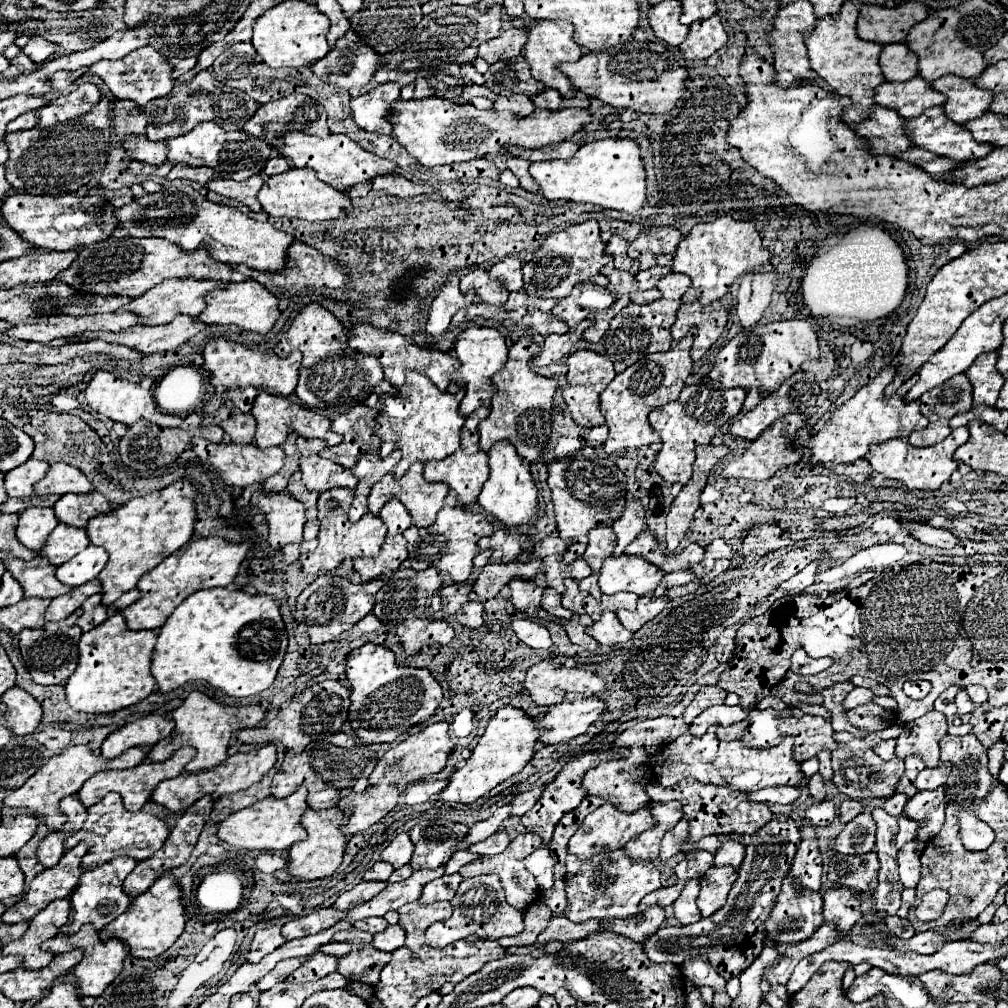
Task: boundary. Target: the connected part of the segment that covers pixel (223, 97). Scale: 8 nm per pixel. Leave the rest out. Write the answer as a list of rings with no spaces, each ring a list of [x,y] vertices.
[[[207,68],[207,70],[201,70],[193,80],[189,82],[177,82],[173,86],[173,90],[165,96],[165,98],[155,98],[151,100],[143,110],[145,110],[145,116],[147,116],[147,132],[145,136],[149,140],[165,140],[165,138],[173,138],[173,136],[183,136],[187,132],[191,132],[197,124],[201,122],[217,122],[223,130],[241,130],[245,126],[245,122],[255,114],[255,110],[259,108],[259,104],[247,96],[247,92],[241,92],[237,88],[231,88],[227,84],[221,84],[215,76],[213,76],[213,70]]]

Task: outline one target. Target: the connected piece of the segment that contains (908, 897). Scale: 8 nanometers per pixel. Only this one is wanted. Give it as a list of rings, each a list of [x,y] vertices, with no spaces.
[[[905,888],[903,896],[901,896],[901,908],[897,910],[897,916],[907,918],[907,912],[913,906],[913,902],[915,902],[915,888]]]

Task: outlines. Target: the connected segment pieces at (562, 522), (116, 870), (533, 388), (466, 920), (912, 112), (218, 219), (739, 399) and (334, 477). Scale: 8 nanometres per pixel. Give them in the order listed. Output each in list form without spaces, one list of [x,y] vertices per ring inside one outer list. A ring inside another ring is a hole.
[[[581,448],[563,460],[551,462],[547,482],[553,496],[559,536],[569,542],[563,560],[571,564],[583,556],[589,540],[587,536],[593,528],[613,526],[613,522],[619,520],[619,516],[623,514],[627,502],[625,476],[609,458],[601,458],[595,448]]]
[[[119,856],[107,864],[101,864],[99,868],[87,870],[81,874],[79,886],[75,888],[75,892],[71,894],[71,914],[69,914],[69,922],[65,926],[61,926],[63,934],[75,934],[79,932],[81,926],[91,924],[93,928],[101,930],[105,924],[109,924],[111,920],[115,920],[119,914],[123,914],[131,902],[131,898],[125,896],[123,892],[123,880],[125,876],[137,866],[135,860],[127,858],[127,856]]]
[[[521,338],[519,342],[515,342],[509,348],[509,360],[503,366],[503,370],[499,370],[493,376],[497,394],[491,400],[491,414],[479,424],[479,436],[481,436],[479,448],[483,452],[489,452],[495,442],[507,440],[509,444],[515,446],[517,454],[527,464],[533,464],[541,458],[541,454],[549,442],[549,434],[551,434],[551,426],[553,426],[551,412],[553,412],[553,394],[557,390],[557,380],[543,378],[529,370],[529,360],[537,352],[539,352],[539,348],[535,342]]]
[[[495,874],[463,880],[459,884],[459,890],[453,896],[451,904],[453,904],[451,918],[431,924],[425,932],[425,942],[433,948],[443,948],[443,946],[447,946],[455,940],[461,940],[469,934],[479,934],[479,938],[497,940],[501,936],[517,936],[523,932],[523,912],[515,910],[513,906],[509,906],[505,902],[501,880]]]
[[[915,76],[905,82],[883,82],[875,90],[875,102],[879,106],[895,108],[905,120],[921,116],[927,108],[945,104],[947,96],[937,92],[927,80]]]
[[[191,186],[161,190],[157,194],[135,198],[131,204],[119,208],[117,216],[119,226],[129,230],[131,236],[167,238],[187,252],[207,246],[215,260],[235,266],[243,264],[259,272],[283,272],[289,260],[289,246],[293,244],[293,238],[287,232],[273,228],[269,222],[257,222],[239,208],[211,202]]]
[[[707,380],[685,386],[679,400],[655,408],[649,414],[649,424],[663,442],[663,448],[655,458],[657,474],[669,484],[687,484],[691,478],[691,466],[695,462],[695,446],[709,444],[719,428],[739,414],[745,396],[747,392],[743,392],[743,388],[721,388]]]
[[[297,438],[297,448],[301,452],[299,468],[303,486],[311,492],[325,492],[331,488],[355,488],[357,478],[347,468],[339,468],[339,464],[331,460],[323,460],[319,450],[325,444],[321,440],[303,440]]]

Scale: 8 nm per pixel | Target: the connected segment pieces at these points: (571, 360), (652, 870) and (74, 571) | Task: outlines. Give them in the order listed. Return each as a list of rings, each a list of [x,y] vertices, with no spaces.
[[[577,350],[567,358],[567,366],[569,366],[569,370],[567,370],[567,386],[563,390],[563,398],[565,398],[565,404],[567,404],[575,424],[585,426],[585,428],[605,424],[605,418],[599,410],[599,394],[615,378],[613,362],[607,356],[597,354],[593,350]]]
[[[623,850],[611,852],[611,856],[595,856],[595,860],[579,860],[567,856],[565,892],[569,898],[567,918],[571,922],[585,922],[591,918],[625,918],[639,910],[639,902],[661,888],[661,876],[653,862],[633,862]]]
[[[89,544],[83,552],[73,556],[65,564],[57,566],[57,578],[67,586],[81,586],[99,576],[99,572],[107,564],[107,558],[109,556],[103,548]]]

